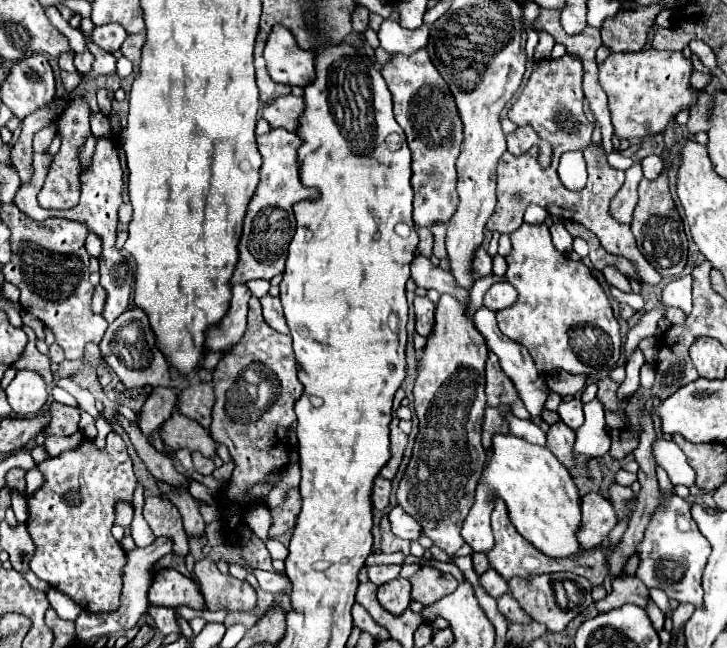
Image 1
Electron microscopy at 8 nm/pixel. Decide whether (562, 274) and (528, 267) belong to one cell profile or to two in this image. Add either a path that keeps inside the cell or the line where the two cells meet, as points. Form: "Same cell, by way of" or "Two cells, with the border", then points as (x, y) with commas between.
Same cell, by way of (542, 278)

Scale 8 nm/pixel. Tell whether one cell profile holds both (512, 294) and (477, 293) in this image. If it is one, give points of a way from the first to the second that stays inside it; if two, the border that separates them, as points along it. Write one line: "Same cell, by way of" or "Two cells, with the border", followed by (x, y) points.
Two cells, with the border (484, 306), (484, 297), (488, 292), (488, 289), (490, 289), (490, 287), (494, 283), (508, 282)

